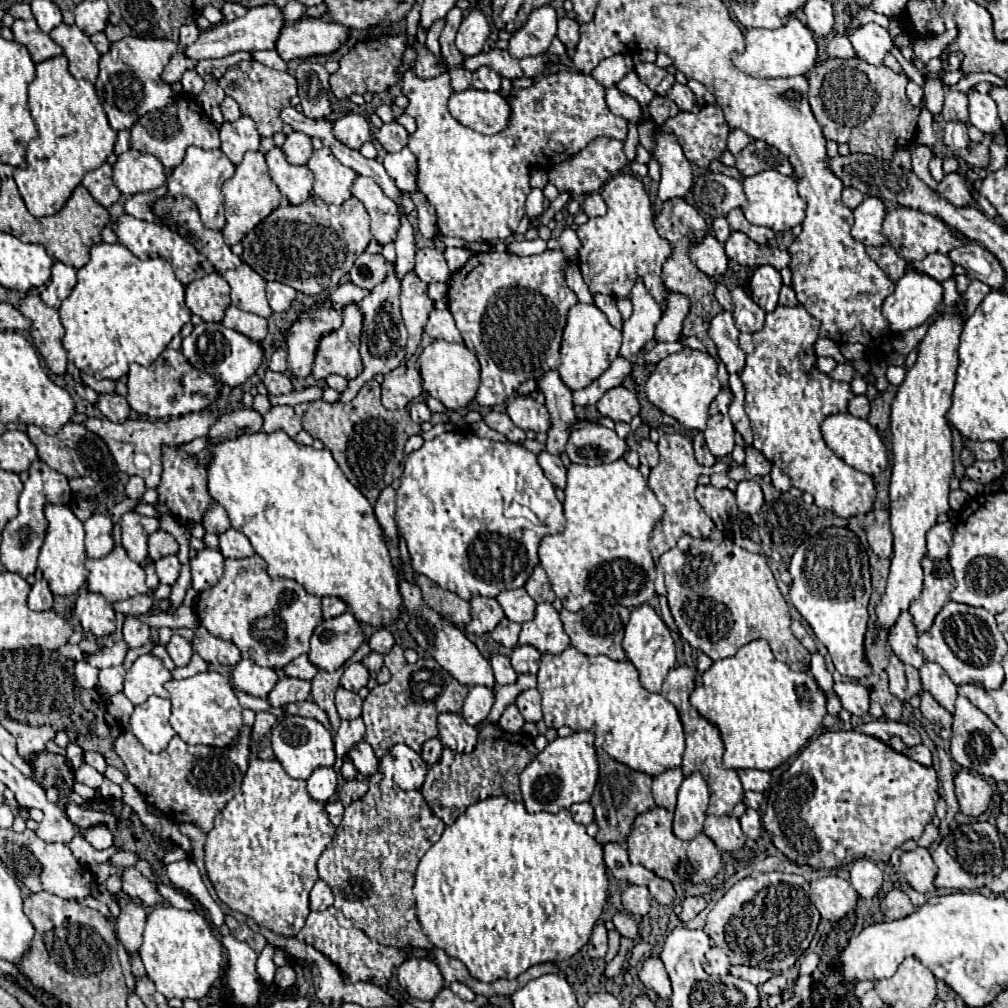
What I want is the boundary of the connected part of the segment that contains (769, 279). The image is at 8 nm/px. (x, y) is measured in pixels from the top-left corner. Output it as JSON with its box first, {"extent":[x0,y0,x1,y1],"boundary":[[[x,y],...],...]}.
{"extent":[749,266,781,312],"boundary":[[[759,266],[749,278],[749,296],[753,302],[757,298],[757,304],[761,306],[763,312],[775,310],[779,290],[781,290],[781,276],[779,270],[775,270],[773,266]]]}

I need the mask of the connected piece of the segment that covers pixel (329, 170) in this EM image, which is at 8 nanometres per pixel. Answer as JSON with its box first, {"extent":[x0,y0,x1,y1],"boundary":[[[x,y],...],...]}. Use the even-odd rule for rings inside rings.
{"extent":[307,148,357,204],"boundary":[[[329,148],[313,150],[307,168],[315,174],[313,194],[327,204],[343,204],[351,198],[351,184],[357,172],[343,166]]]}

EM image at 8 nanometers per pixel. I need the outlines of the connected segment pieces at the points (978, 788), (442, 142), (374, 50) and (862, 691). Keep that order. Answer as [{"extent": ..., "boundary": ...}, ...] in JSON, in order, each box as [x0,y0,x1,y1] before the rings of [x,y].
[{"extent":[955,770,991,816],"boundary":[[[961,770],[955,776],[955,794],[965,816],[981,816],[991,802],[991,786],[979,774]]]},{"extent":[403,70,627,244],"boundary":[[[407,70],[407,72],[403,74],[403,94],[409,98],[407,114],[413,116],[413,118],[417,120],[417,130],[415,130],[415,134],[409,136],[409,148],[411,148],[411,152],[417,156],[417,162],[419,162],[419,174],[417,174],[419,182],[417,182],[417,186],[419,186],[419,190],[427,196],[429,204],[435,208],[435,212],[437,212],[437,228],[439,228],[439,232],[441,232],[443,236],[455,236],[455,238],[461,238],[461,240],[467,240],[467,242],[489,242],[489,244],[493,244],[493,242],[497,242],[497,240],[503,240],[503,238],[509,238],[509,236],[517,230],[517,226],[519,226],[519,222],[521,222],[521,218],[523,218],[523,214],[525,214],[525,198],[527,198],[527,194],[529,194],[529,190],[531,190],[531,186],[529,186],[529,172],[531,172],[531,170],[539,168],[539,170],[549,172],[555,164],[559,164],[559,162],[567,160],[569,156],[577,154],[577,152],[583,150],[591,140],[595,140],[595,138],[599,138],[599,136],[617,138],[617,140],[625,140],[625,138],[627,138],[627,122],[621,120],[619,116],[615,116],[613,112],[609,112],[609,108],[607,108],[607,104],[605,104],[605,88],[603,88],[593,76],[589,76],[589,74],[561,70],[561,72],[555,72],[555,74],[539,76],[539,78],[533,82],[533,86],[529,86],[529,88],[513,90],[513,94],[507,96],[507,100],[509,100],[509,104],[511,104],[511,122],[509,122],[509,126],[507,126],[503,132],[493,134],[493,136],[485,136],[485,134],[473,132],[471,128],[463,128],[463,124],[459,124],[459,122],[449,114],[447,100],[449,100],[449,96],[451,96],[451,92],[453,92],[453,90],[451,90],[449,74],[447,74],[447,72],[443,72],[443,74],[435,76],[435,78],[427,78],[427,80],[419,78],[413,70]]]},{"extent":[329,34,405,98],"boundary":[[[405,34],[381,36],[351,48],[349,54],[345,54],[339,60],[339,70],[329,78],[329,82],[333,82],[331,90],[335,98],[349,98],[351,94],[363,94],[363,92],[383,92],[389,86],[393,86],[399,80],[395,76],[395,68],[399,66],[403,52],[405,52]]]},{"extent":[835,682,869,716],"boundary":[[[835,682],[835,694],[839,696],[843,708],[855,716],[869,712],[869,690],[859,682]]]}]

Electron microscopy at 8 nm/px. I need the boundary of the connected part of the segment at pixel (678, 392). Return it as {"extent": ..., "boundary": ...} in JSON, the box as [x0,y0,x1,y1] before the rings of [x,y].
{"extent":[645,348,721,430],"boundary":[[[685,348],[677,354],[671,354],[655,364],[655,370],[651,372],[645,394],[649,402],[659,408],[661,412],[673,416],[681,426],[689,430],[705,430],[707,418],[709,418],[709,404],[719,394],[721,382],[717,378],[717,360],[709,354],[703,354],[699,350]]]}

